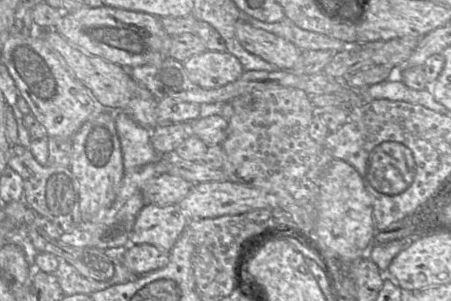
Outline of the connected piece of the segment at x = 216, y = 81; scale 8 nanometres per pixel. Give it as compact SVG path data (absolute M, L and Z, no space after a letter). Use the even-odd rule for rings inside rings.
M206 50L182 63L189 80L205 89L225 86L245 71L239 59L228 51Z

